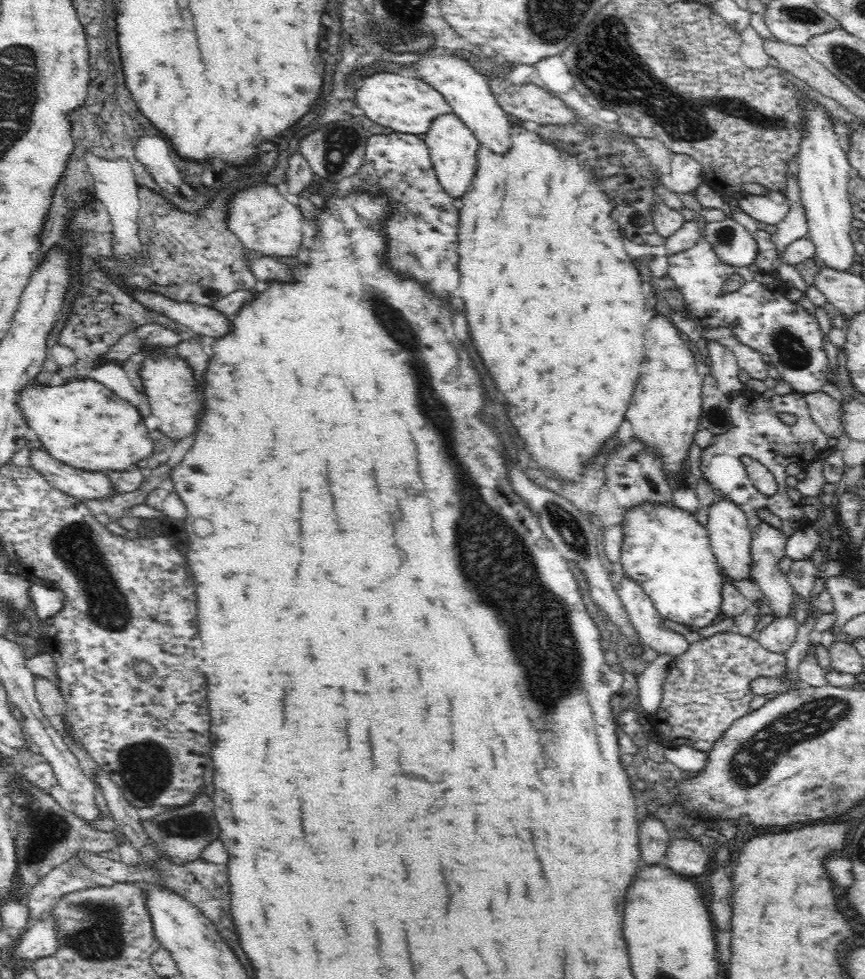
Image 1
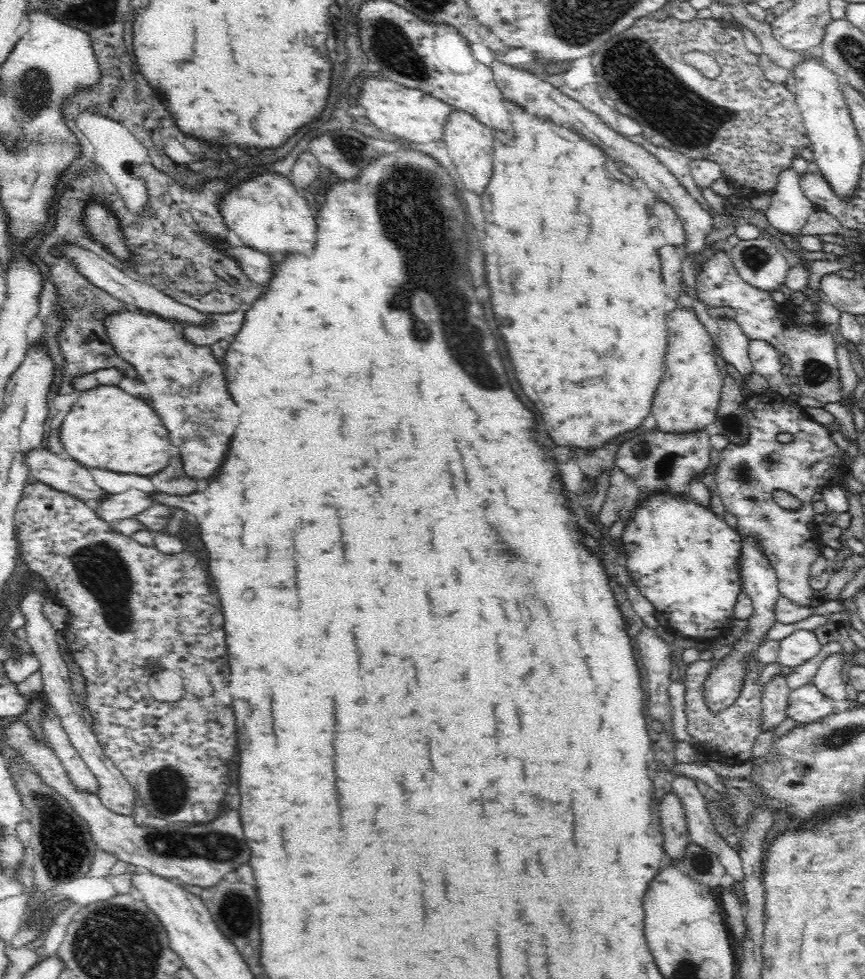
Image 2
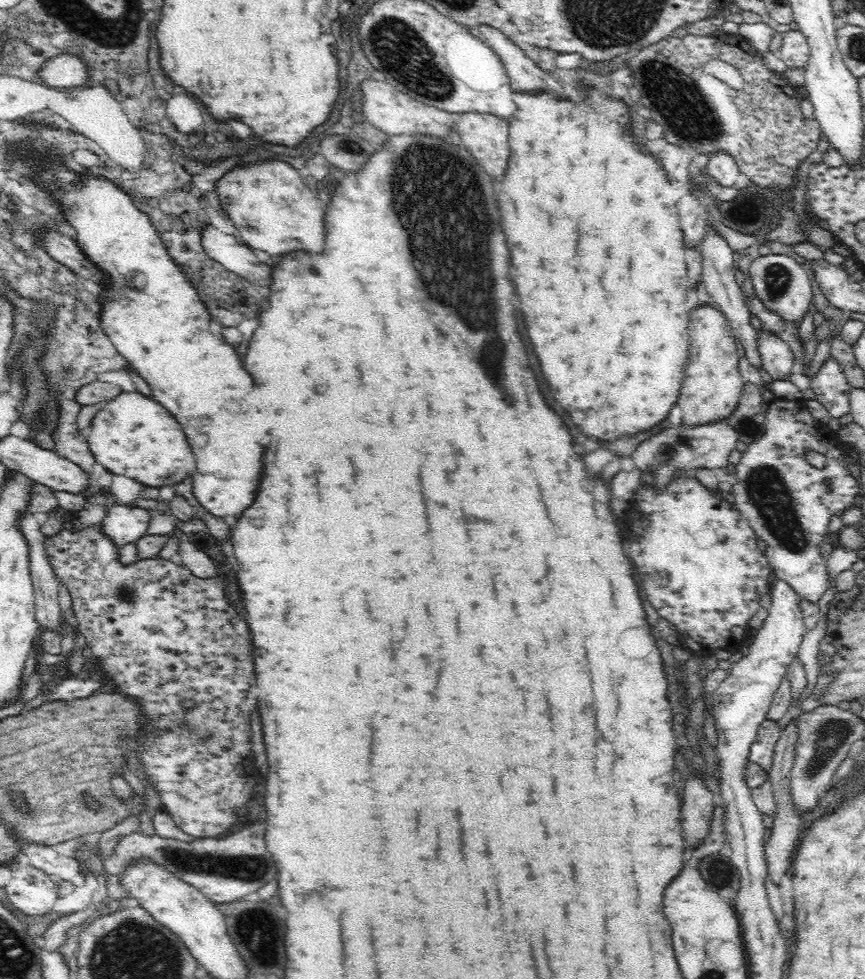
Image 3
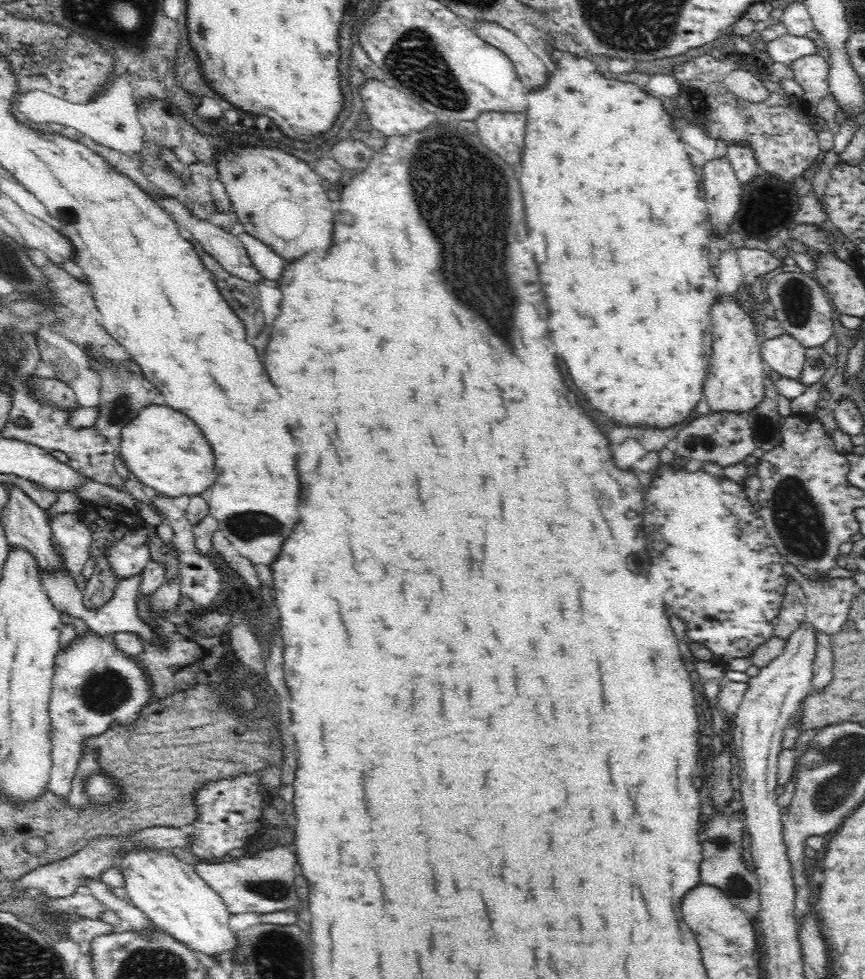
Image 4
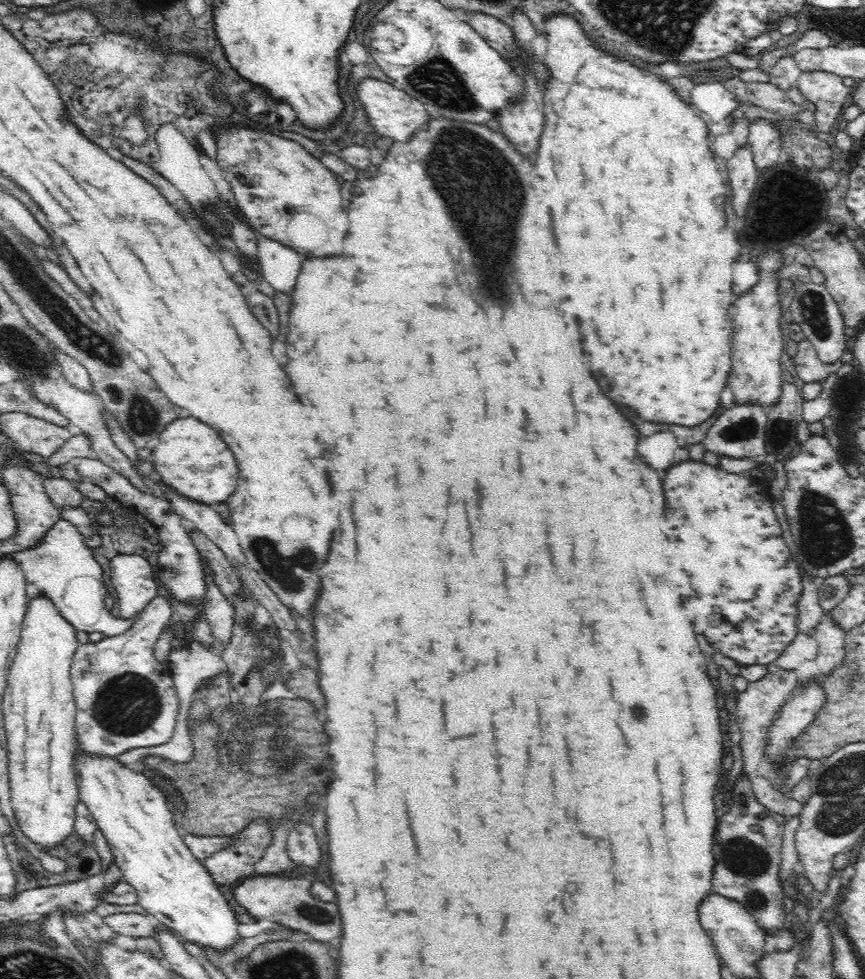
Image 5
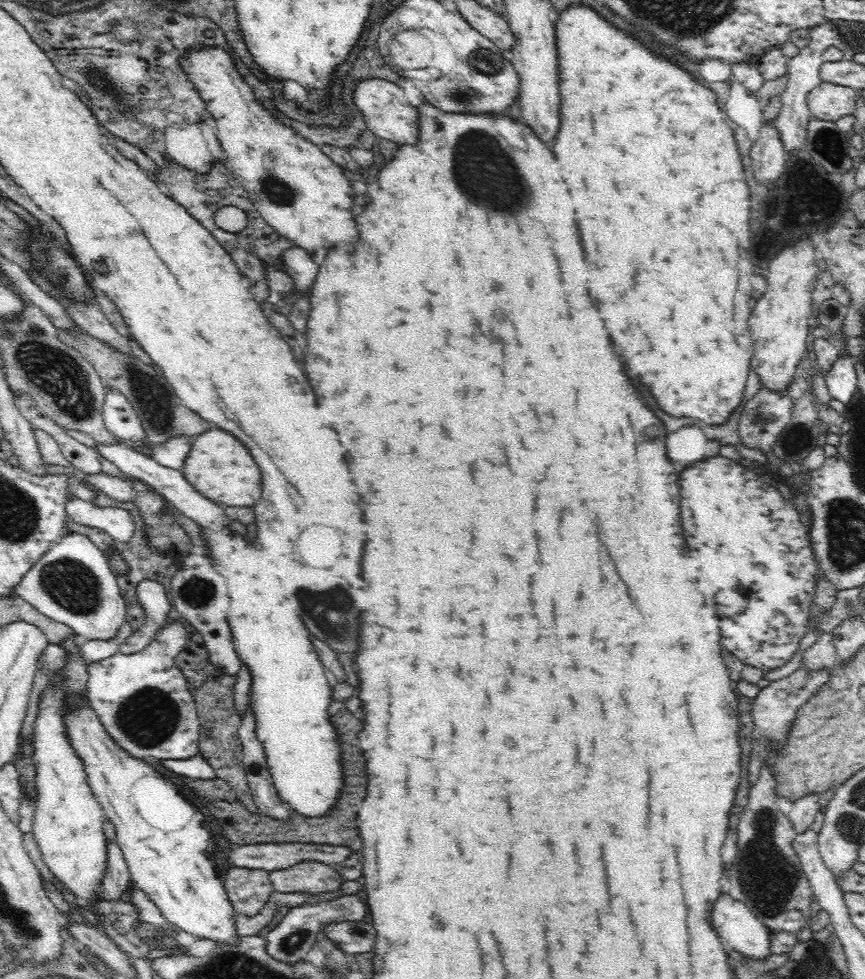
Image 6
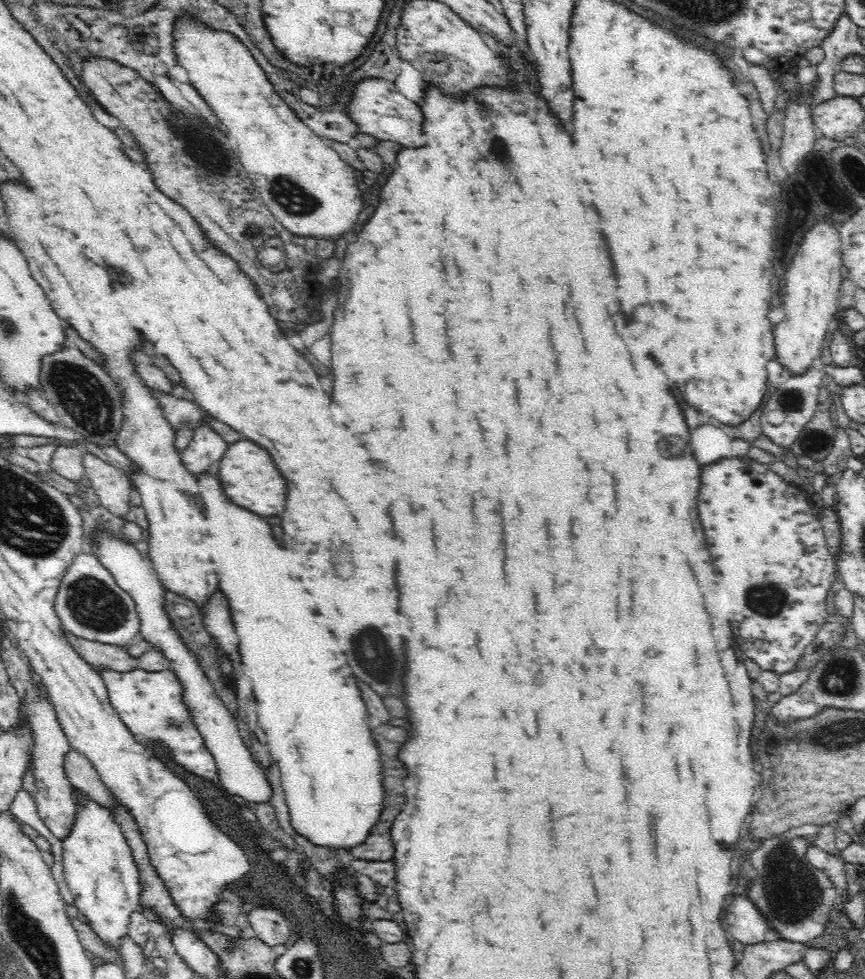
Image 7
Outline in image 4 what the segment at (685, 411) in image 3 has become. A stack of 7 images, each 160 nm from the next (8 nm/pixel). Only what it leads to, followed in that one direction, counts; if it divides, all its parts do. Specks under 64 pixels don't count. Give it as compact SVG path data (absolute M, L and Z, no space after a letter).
M725 296L710 308L710 350L705 368L701 398L712 413L746 414L756 408L764 396L769 370L760 359L760 336L754 319L748 316L733 298Z

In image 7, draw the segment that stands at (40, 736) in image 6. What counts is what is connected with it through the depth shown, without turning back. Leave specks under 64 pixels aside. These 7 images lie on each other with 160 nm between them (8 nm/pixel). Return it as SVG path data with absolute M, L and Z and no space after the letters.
M72 786L71 798L75 808L73 817L69 819L69 829L62 832L62 836L59 838L62 876L64 876L68 890L74 896L74 906L86 916L92 930L98 933L106 943L110 943L114 949L118 949L119 936L128 934L130 909L141 910L140 892L142 888L139 870L119 822L116 821L110 808L98 803L78 787Z

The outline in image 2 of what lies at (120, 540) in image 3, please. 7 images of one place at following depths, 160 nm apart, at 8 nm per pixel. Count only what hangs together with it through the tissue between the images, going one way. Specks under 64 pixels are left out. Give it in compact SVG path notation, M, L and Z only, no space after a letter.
M138 488L105 493L99 500L100 508L96 511L98 517L113 524L124 518L135 518L137 514L149 507L152 495Z

